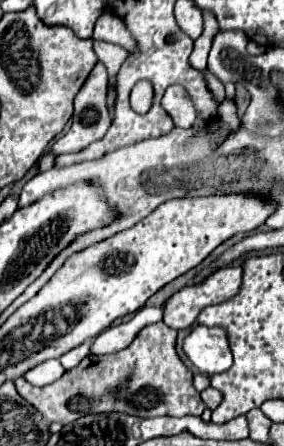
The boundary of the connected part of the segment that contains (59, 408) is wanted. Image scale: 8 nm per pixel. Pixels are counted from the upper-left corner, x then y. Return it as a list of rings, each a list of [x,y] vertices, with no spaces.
[[[164,321],[148,325],[122,351],[110,355],[88,355],[78,367],[66,371],[58,381],[46,387],[34,387],[24,377],[18,377],[18,393],[32,403],[50,423],[72,423],[88,413],[122,411],[134,417],[184,417],[202,415],[204,403],[192,385],[192,371],[180,361],[176,353],[176,331],[168,329]]]

